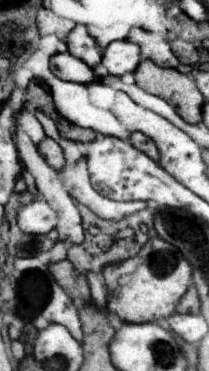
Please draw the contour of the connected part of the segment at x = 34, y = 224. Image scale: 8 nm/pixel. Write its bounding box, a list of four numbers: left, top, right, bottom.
[18,199,56,235]

